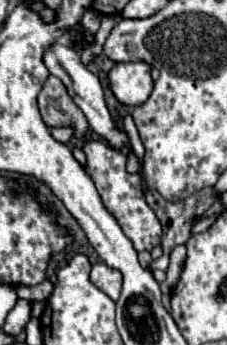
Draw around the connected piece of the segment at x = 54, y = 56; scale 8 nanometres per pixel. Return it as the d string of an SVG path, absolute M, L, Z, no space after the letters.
M55 43L55 45L45 53L43 61L45 61L49 73L55 75L55 77L59 77L59 79L65 83L69 95L73 97L73 101L77 103L77 107L85 113L85 117L87 117L87 121L89 121L89 127L91 127L99 137L103 137L113 149L127 149L127 147L129 147L129 135L127 135L123 129L119 129L117 123L113 121L113 117L111 117L111 113L109 113L109 109L107 109L107 105L105 105L105 99L103 99L101 83L99 83L97 75L91 73L91 71L81 63L79 53L73 51L71 47L65 47L65 45L61 45L61 43Z

